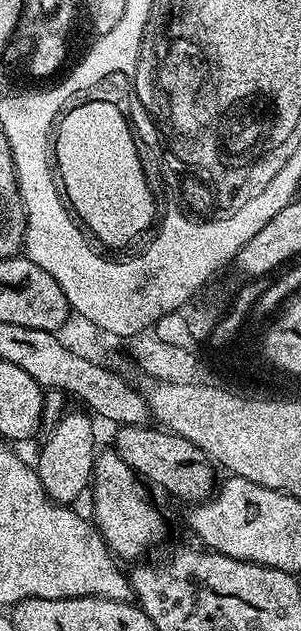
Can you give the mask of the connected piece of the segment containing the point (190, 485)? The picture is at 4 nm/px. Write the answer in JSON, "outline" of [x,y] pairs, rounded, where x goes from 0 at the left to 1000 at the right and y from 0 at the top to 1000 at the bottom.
{"outline":[[[412,672],[385,677],[375,713],[405,726],[449,753],[492,769],[522,767],[571,780],[595,792],[658,796],[688,791],[721,773],[718,737],[641,700],[601,694],[585,685],[558,685],[538,677],[502,678],[488,672]]]}

